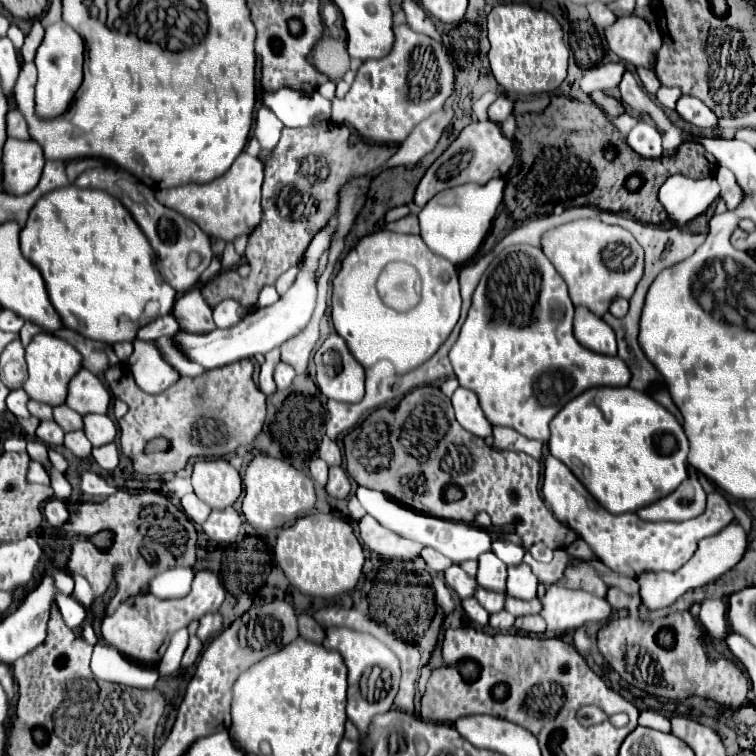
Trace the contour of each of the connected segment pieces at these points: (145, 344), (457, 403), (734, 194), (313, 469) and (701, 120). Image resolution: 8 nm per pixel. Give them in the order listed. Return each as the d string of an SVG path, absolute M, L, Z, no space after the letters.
M134 339L128 367L138 387L146 393L162 393L180 379L180 373L162 357L154 341Z
M458 387L454 391L454 395L452 395L452 405L454 405L454 411L456 411L458 423L466 431L470 431L470 433L474 433L474 435L478 435L482 439L492 433L492 425L484 417L474 391L470 391L466 387Z
M716 175L716 177L718 177L718 183L720 183L720 187L722 187L720 199L726 201L728 209L734 209L734 207L740 203L740 199L742 199L740 187L738 187L736 179L734 179L732 175Z
M320 457L312 459L312 461L310 461L310 475L312 475L312 479L318 481L320 485L326 485L326 481L328 481L328 465L326 465Z
M682 95L678 101L676 101L676 111L690 123L694 123L696 127L700 129L706 129L706 127L716 127L718 123L718 117L696 97L692 95Z

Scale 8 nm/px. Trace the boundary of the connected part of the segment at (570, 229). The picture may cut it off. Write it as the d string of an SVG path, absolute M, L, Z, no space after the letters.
M578 219L558 225L542 235L542 251L568 285L574 305L588 307L602 317L618 297L630 299L644 271L644 251L636 239L622 227L606 225L598 219Z

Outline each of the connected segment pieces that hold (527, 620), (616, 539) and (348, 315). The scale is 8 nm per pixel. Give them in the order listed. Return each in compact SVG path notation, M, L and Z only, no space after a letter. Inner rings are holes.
M540 615L516 617L514 627L516 627L516 629L522 629L522 631L530 631L530 633L542 633L542 631L546 629L546 627L544 627L544 619L542 619Z
M546 455L544 459L544 479L542 479L542 495L550 505L554 517L576 531L582 537L594 555L612 571L622 573L626 577L640 577L646 571L676 571L680 569L696 551L700 539L716 535L728 523L734 521L734 513L722 493L712 493L708 497L706 511L694 519L682 523L648 523L642 521L636 513L612 515L584 489L584 485L572 475L562 461L554 459L554 455Z
M378 231L362 237L356 247L346 253L340 271L332 281L332 323L336 333L348 343L350 353L364 367L370 367L380 359L390 359L398 375L420 367L420 363L428 361L438 351L460 317L460 303L456 267L448 259L434 255L420 235ZM392 259L408 259L424 279L420 303L404 315L388 311L376 295L376 279Z

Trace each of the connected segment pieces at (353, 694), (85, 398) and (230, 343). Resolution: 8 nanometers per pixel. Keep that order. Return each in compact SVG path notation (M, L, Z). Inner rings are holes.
M330 627L326 629L326 637L322 641L326 649L334 649L344 657L344 663L348 667L348 717L356 723L360 729L360 747L362 753L366 753L364 747L364 735L368 729L368 723L374 715L386 713L392 709L392 701L398 693L398 681L400 681L400 661L398 657L376 637L362 631L352 631L348 627ZM374 671L380 671L376 677Z
M80 369L68 383L66 405L80 415L106 413L110 403L110 391L104 387L102 379L88 369Z
M338 215L332 217L328 227L324 227L324 231L320 231L312 239L312 243L306 251L306 257L304 257L304 265L300 267L300 273L298 273L294 285L274 305L250 311L238 325L234 325L230 329L214 329L206 335L190 335L190 333L184 333L184 331L176 333L174 339L178 341L180 349L188 355L188 359L200 363L204 369L216 369L216 367L224 367L224 365L240 361L240 359L250 359L250 357L256 357L256 355L264 355L266 351L270 351L274 347L280 347L280 343L284 343L292 335L298 335L308 325L308 319L314 311L314 305L316 305L314 271L318 267L320 255L330 245L330 239L336 231L336 223L338 223Z

